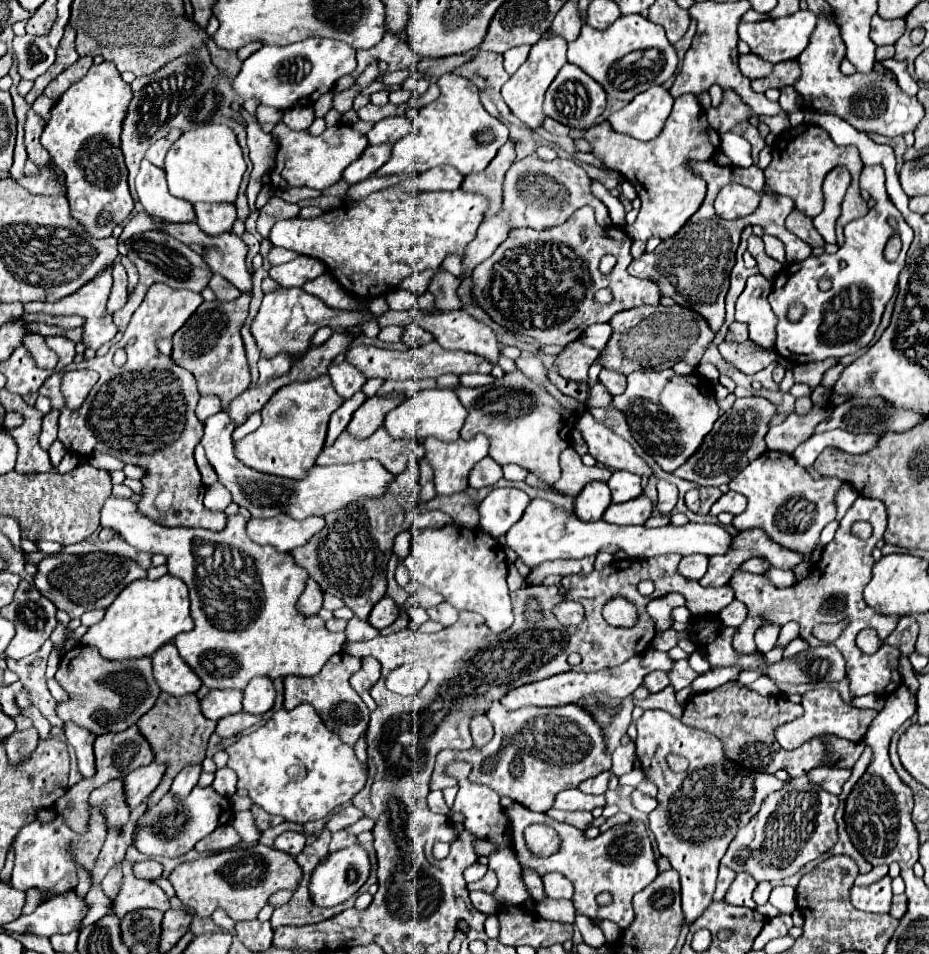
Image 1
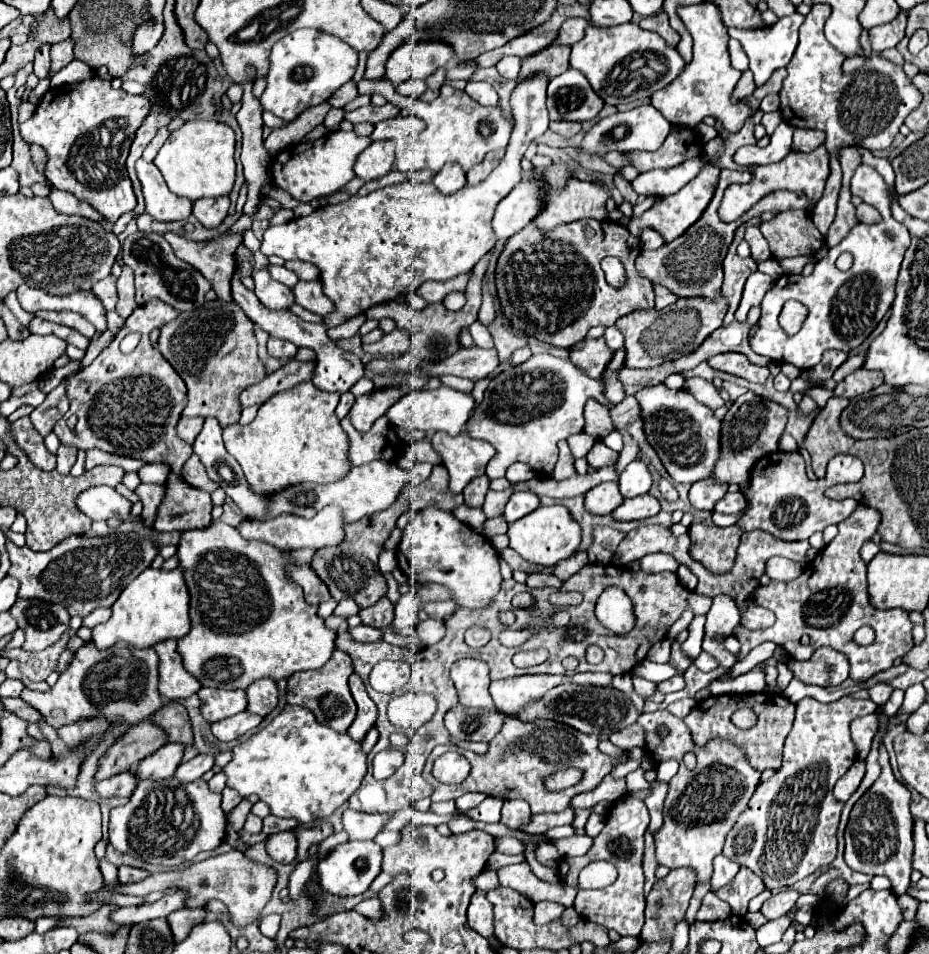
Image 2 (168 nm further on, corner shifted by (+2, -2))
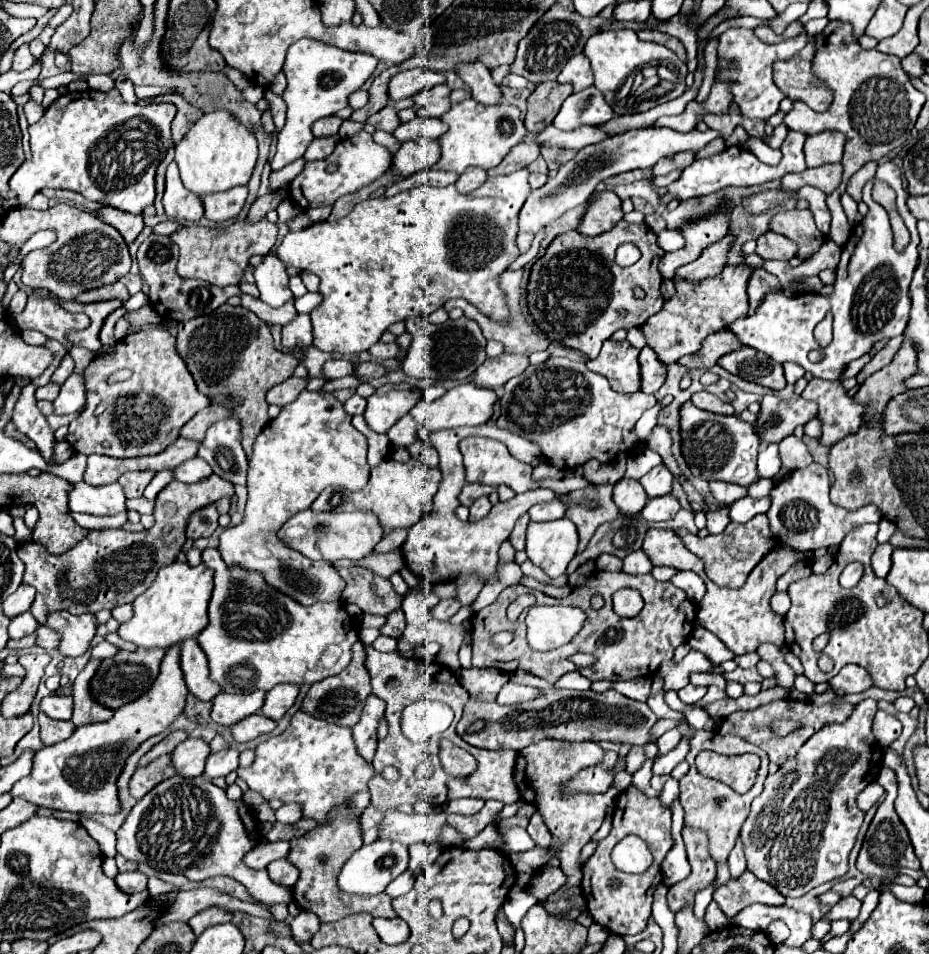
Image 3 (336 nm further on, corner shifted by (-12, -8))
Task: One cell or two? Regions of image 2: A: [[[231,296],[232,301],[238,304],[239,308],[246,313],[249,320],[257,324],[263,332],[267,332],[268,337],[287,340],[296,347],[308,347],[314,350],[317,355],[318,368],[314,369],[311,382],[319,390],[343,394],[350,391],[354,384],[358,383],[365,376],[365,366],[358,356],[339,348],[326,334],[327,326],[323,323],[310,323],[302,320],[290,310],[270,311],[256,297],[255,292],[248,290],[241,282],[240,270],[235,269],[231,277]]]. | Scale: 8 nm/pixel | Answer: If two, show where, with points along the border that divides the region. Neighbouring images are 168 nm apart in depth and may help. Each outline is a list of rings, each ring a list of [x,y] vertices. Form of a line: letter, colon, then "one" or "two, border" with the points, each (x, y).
A: one

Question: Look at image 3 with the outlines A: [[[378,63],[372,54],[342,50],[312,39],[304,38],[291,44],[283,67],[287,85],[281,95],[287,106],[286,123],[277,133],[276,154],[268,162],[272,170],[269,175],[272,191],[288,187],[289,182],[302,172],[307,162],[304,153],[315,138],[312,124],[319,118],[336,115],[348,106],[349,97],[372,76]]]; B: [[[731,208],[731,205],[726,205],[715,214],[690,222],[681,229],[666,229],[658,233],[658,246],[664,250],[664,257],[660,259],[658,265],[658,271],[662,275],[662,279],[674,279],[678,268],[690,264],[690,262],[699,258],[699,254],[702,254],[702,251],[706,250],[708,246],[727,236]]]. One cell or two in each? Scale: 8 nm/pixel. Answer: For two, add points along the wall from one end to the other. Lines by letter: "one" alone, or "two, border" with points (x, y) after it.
A: two, border (302, 157), (297, 157), (280, 169), (271, 172)
B: two, border (679, 229), (683, 235), (684, 244), (680, 249), (664, 253)

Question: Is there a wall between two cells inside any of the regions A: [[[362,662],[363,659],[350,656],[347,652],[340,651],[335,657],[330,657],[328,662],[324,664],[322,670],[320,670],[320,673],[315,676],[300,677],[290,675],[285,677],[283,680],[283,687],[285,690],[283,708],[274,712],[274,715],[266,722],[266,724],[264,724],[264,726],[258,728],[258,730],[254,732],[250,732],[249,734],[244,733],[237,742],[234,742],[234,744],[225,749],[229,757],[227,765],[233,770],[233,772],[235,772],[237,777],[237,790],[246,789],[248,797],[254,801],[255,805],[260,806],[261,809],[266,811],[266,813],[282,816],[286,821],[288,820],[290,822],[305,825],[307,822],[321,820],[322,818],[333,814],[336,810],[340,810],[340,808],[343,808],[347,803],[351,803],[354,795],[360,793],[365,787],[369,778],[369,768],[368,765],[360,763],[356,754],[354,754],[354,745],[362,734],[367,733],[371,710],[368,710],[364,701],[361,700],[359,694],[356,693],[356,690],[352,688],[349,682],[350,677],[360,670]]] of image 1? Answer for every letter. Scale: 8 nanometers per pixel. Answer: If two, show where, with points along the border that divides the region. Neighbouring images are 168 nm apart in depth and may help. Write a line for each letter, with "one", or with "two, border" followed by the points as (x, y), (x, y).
A: two, border (283, 708), (289, 709), (299, 703), (309, 703), (321, 720), (342, 741), (353, 747)

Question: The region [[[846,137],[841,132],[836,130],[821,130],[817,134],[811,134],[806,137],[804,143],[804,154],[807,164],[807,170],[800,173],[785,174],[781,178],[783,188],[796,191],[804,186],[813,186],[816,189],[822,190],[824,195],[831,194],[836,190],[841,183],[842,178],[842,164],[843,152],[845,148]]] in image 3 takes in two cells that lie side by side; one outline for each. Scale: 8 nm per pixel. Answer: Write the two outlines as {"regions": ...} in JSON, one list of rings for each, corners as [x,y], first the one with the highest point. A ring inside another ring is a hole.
{"regions":[[[[821,130],[806,137],[804,154],[807,168],[817,168],[828,163],[841,163],[846,137],[836,130]]],[[[828,163],[817,168],[807,168],[800,173],[785,174],[781,183],[783,188],[793,190],[794,193],[810,185],[827,195],[836,190],[841,183],[842,172],[841,163]]]]}

